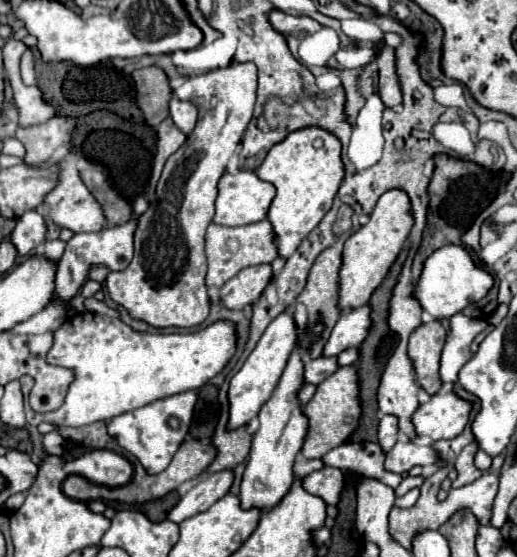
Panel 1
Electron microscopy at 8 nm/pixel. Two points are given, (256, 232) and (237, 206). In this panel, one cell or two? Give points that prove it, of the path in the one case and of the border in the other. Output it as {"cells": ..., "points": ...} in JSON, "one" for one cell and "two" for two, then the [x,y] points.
{"cells":"two","points":[[213,222],[217,223],[217,225],[241,226],[250,225],[251,223],[257,223],[257,221],[264,221],[267,218]]}

